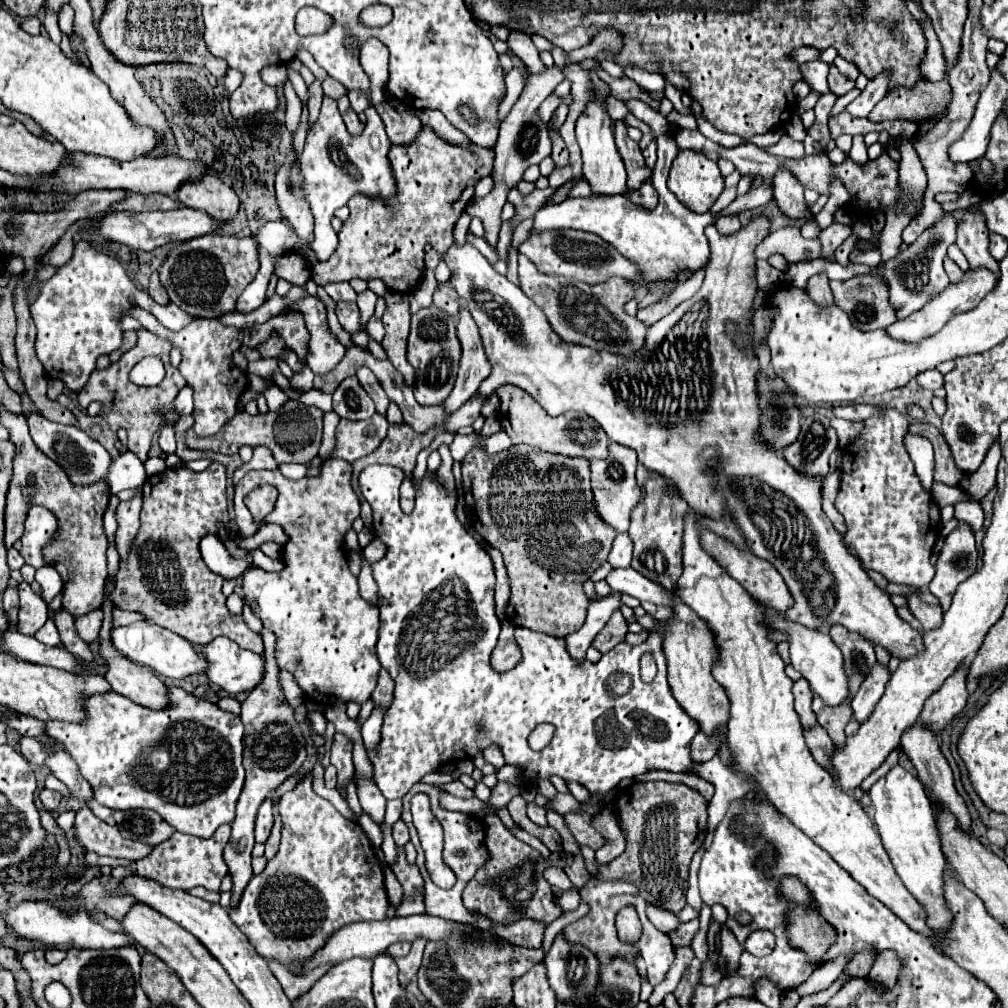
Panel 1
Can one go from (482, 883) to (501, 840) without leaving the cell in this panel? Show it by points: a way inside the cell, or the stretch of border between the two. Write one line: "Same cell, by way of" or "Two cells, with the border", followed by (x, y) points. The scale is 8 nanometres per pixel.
Same cell, by way of (495, 881)

